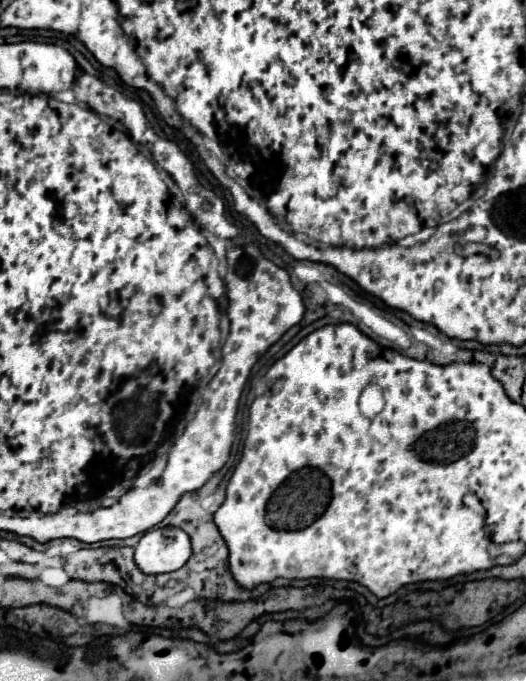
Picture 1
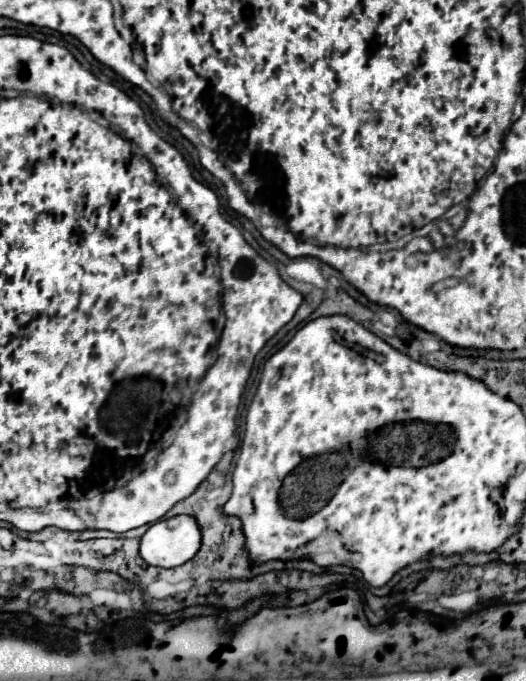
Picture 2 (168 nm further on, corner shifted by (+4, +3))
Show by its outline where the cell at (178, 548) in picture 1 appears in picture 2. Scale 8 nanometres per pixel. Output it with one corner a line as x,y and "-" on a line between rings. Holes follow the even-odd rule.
190,515
162,519
142,535
140,557
148,565
178,567
200,549
200,529

